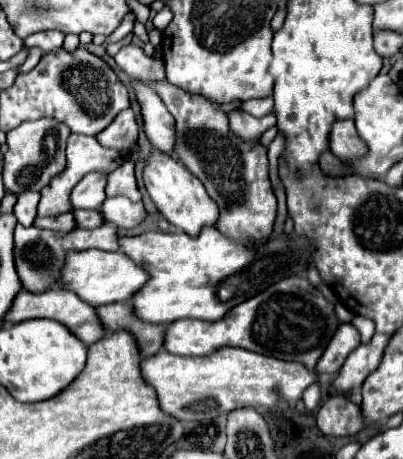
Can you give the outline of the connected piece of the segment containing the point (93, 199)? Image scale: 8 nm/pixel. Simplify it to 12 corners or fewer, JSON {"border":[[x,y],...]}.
{"border":[[89,173],[73,191],[73,209],[101,209],[107,175]]}

